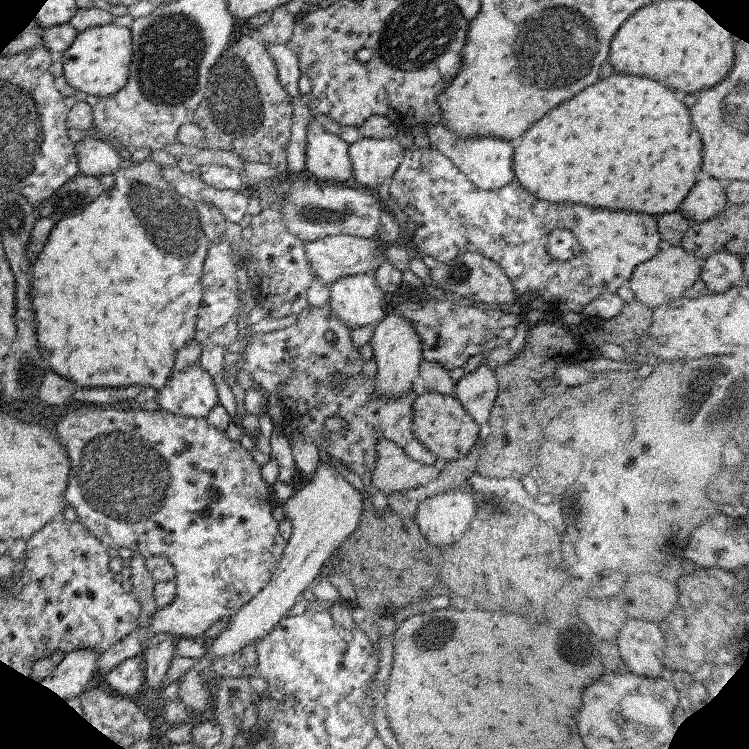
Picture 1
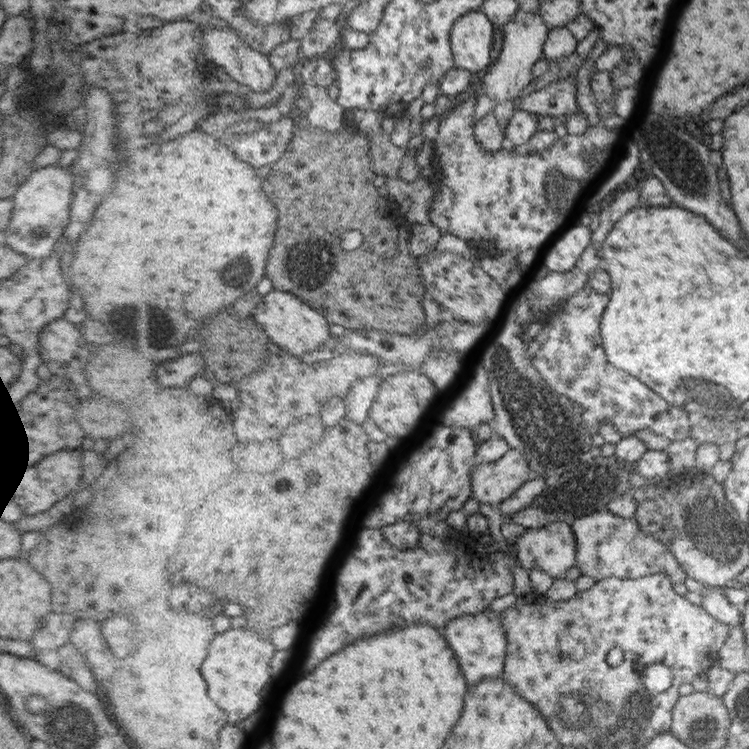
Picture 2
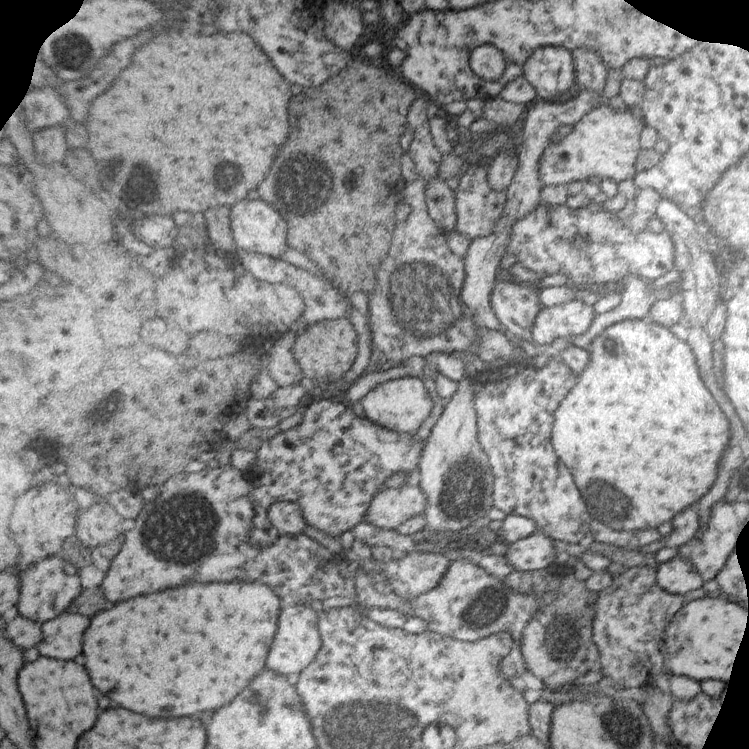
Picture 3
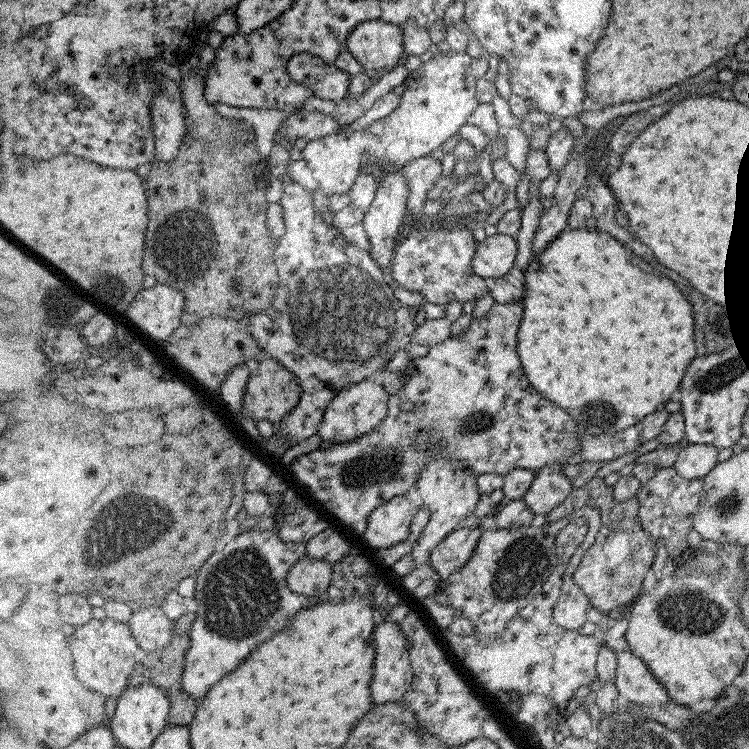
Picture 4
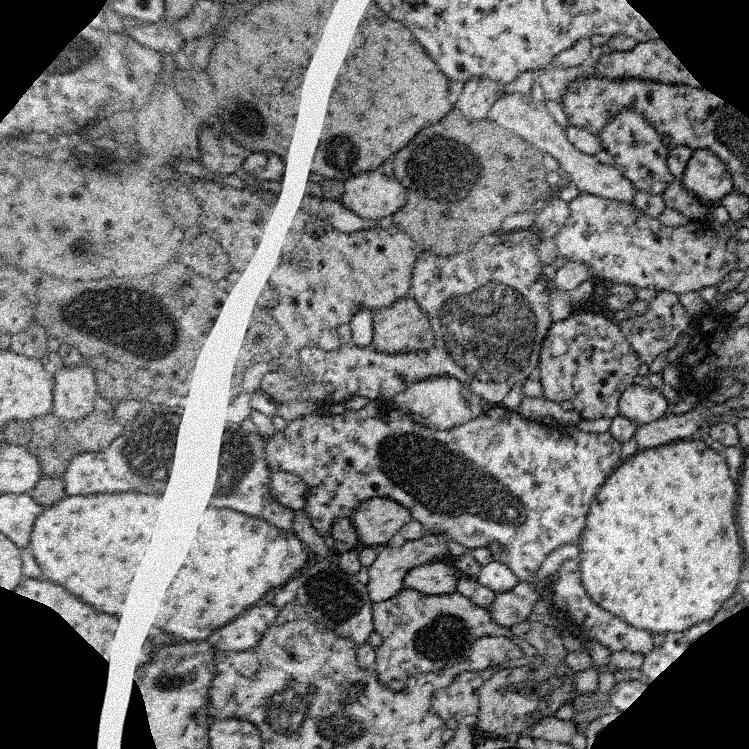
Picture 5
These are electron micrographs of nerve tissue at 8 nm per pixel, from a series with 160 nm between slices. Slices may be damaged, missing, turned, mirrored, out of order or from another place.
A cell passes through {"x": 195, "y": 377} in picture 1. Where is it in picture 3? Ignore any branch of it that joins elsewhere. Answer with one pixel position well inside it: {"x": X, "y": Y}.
{"x": 573, "y": 319}

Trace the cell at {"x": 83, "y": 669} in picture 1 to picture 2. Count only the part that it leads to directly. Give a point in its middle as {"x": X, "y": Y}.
{"x": 523, "y": 39}

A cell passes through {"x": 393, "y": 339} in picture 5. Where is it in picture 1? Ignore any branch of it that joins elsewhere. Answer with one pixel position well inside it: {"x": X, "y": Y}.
{"x": 439, "y": 421}

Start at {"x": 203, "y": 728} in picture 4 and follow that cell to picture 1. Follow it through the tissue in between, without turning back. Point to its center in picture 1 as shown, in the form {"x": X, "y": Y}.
{"x": 625, "y": 141}

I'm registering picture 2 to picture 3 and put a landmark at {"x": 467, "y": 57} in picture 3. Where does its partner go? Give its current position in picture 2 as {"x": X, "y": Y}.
{"x": 405, "y": 69}

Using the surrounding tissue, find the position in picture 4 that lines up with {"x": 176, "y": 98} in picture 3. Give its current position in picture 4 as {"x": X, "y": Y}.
{"x": 26, "y": 233}

